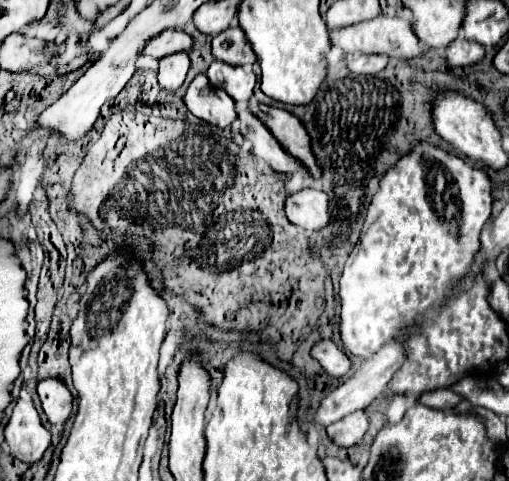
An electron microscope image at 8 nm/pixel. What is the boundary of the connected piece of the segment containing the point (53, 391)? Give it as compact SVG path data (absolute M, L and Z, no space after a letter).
M55 378L41 380L37 384L37 390L39 390L41 406L47 420L55 426L63 426L63 422L71 414L71 400L73 400L71 392L65 388L61 380L55 380Z

